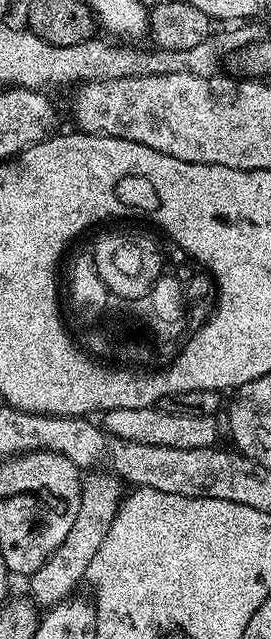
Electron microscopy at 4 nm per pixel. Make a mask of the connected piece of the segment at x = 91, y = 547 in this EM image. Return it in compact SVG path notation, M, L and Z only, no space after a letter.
M95 471L84 480L81 507L77 511L77 519L73 519L73 527L69 527L69 535L65 535L65 543L61 543L57 551L44 557L43 566L30 574L29 596L36 605L40 607L58 605L60 601L67 600L78 590L75 588L78 587L79 580L82 582L86 578L89 563L93 563L93 555L101 551L101 543L105 543L109 535L109 527L119 513L119 505L124 496L124 486L114 473Z

